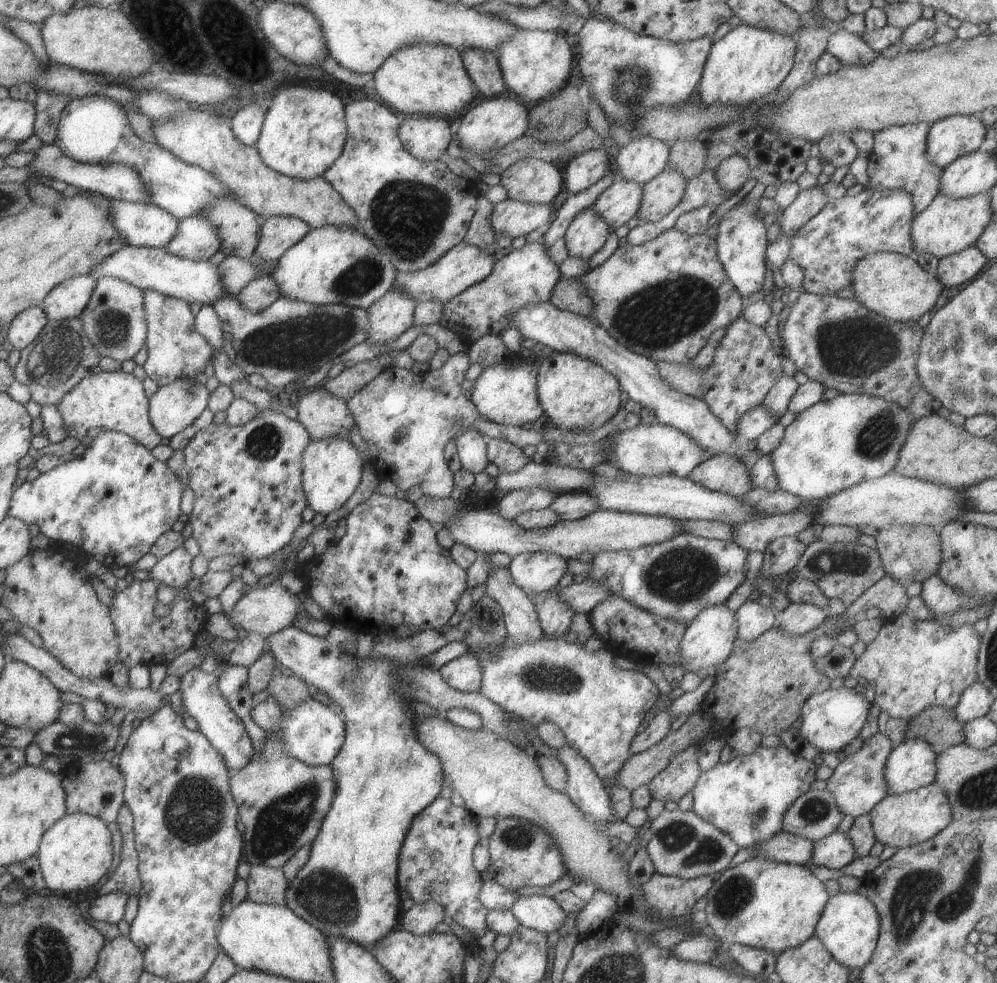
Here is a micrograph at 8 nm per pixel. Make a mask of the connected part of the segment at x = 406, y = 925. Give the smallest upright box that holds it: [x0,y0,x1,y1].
[400,900,445,936]

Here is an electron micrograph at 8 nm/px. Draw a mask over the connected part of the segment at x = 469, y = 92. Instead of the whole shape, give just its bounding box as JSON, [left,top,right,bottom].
[374,44,476,118]

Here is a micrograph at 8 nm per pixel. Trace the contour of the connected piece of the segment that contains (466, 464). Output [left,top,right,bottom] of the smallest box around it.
[456,431,488,472]

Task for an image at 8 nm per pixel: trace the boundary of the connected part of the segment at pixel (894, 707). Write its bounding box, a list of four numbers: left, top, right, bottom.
[849,613,981,720]

